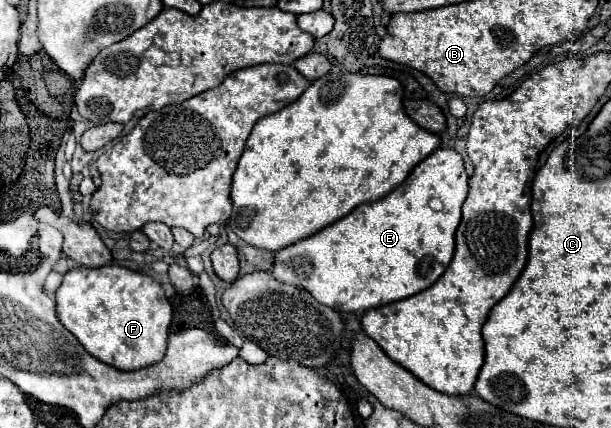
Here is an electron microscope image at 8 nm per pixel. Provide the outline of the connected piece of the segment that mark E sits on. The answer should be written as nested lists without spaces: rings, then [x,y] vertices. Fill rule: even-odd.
[[[438,148],[410,172],[404,184],[396,186],[396,190],[388,192],[384,198],[362,204],[320,232],[278,250],[270,272],[278,282],[304,288],[320,304],[340,312],[358,312],[410,298],[432,286],[448,268],[454,256],[454,234],[460,224],[460,208],[466,194],[468,176],[462,156],[452,148]]]

